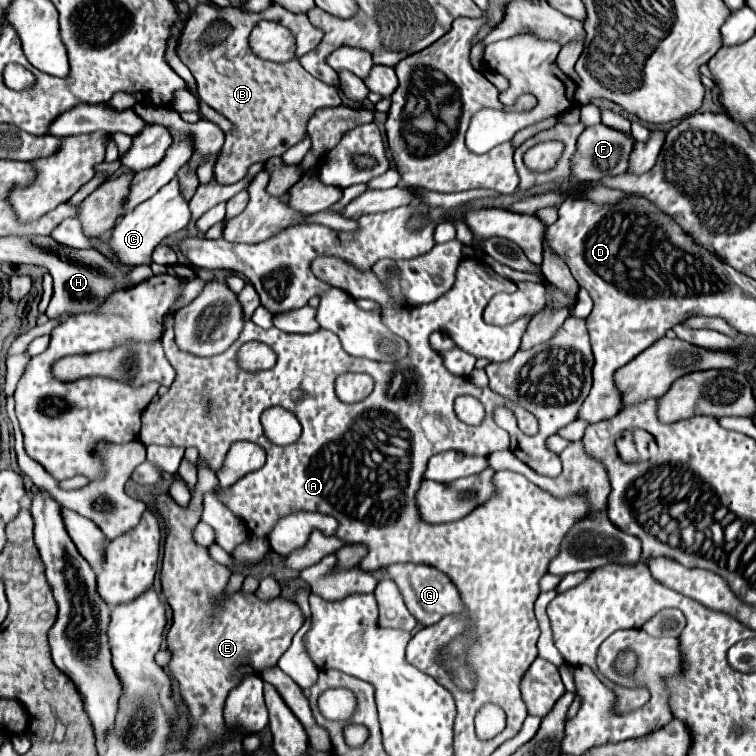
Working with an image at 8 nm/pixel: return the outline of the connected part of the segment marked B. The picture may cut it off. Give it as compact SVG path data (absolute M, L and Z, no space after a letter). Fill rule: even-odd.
M203 2L191 12L191 16L187 18L183 32L179 36L177 54L179 54L181 62L195 76L199 98L205 104L209 104L213 110L223 114L227 120L231 120L235 126L235 130L227 134L227 142L215 164L215 180L219 180L221 184L235 184L245 178L247 168L251 164L257 164L257 162L263 164L265 160L269 160L273 156L283 156L291 146L299 144L307 136L307 122L317 108L341 104L337 88L311 76L307 70L303 70L303 66L298 61L304 54L315 50L321 44L321 38L323 38L323 32L319 32L319 28L315 28L305 14L293 14L279 4L271 4L263 12L247 12L241 8L219 8L209 2ZM259 20L273 20L291 30L296 40L295 59L293 58L287 64L275 64L275 62L265 62L251 52L249 32L253 30L253 26Z

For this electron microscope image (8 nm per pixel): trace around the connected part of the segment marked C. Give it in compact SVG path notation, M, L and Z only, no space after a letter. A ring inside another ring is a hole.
M173 178L151 200L139 204L139 208L135 208L133 214L129 212L127 216L123 216L117 222L117 226L113 228L109 244L111 244L113 252L119 256L119 260L123 264L139 266L139 264L151 262L151 252L155 250L155 246L161 244L161 240L165 240L167 236L171 236L171 234L175 234L175 232L179 232L183 228L187 228L189 222L191 222L189 202L181 194L181 184L177 182L177 178Z

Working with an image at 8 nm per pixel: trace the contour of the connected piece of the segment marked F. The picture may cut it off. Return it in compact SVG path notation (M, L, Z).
M595 124L595 126L585 128L577 144L579 144L579 152L575 154L575 164L573 164L575 180L601 180L603 176L615 176L615 174L627 172L629 154L635 146L635 140L631 134L609 128L605 124Z

